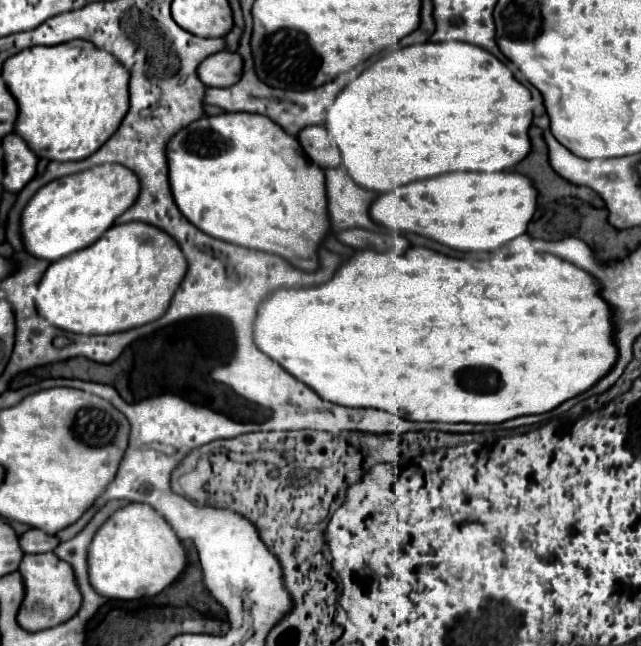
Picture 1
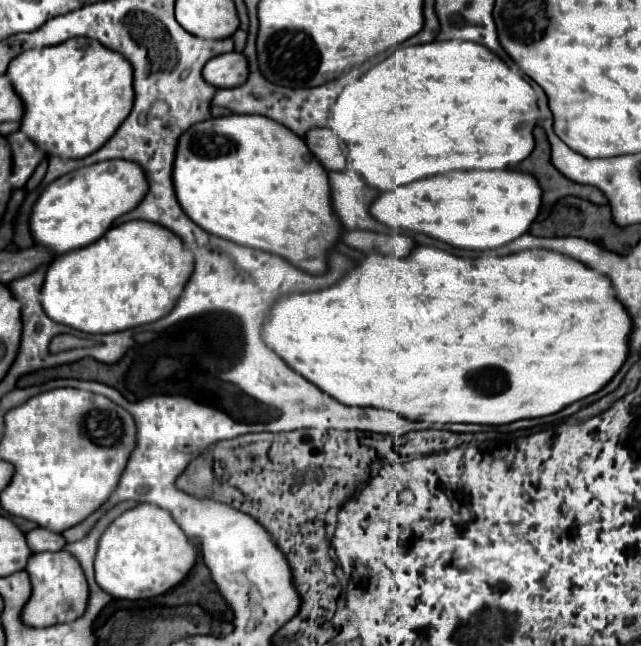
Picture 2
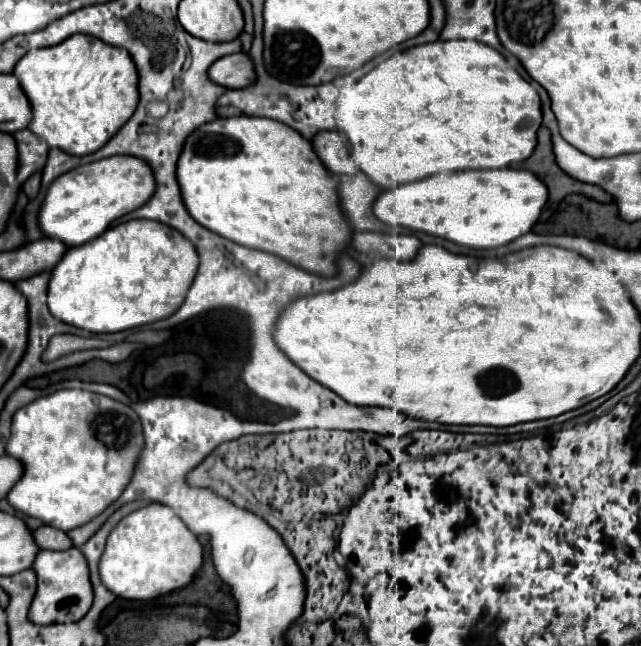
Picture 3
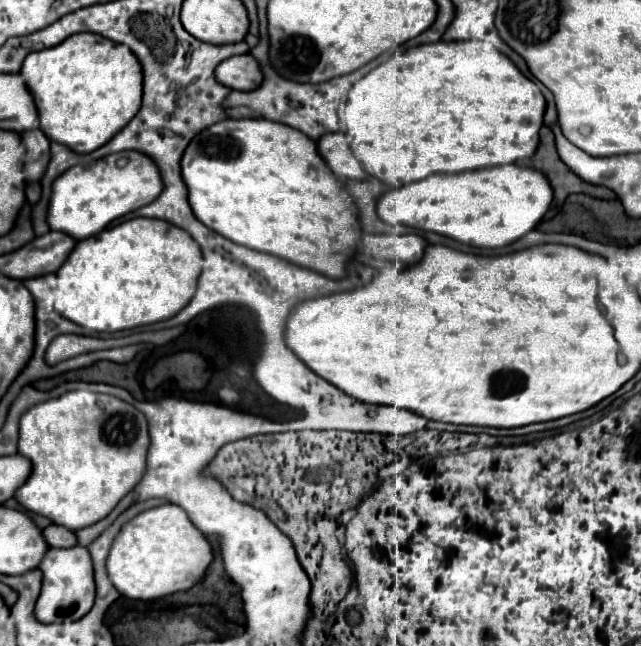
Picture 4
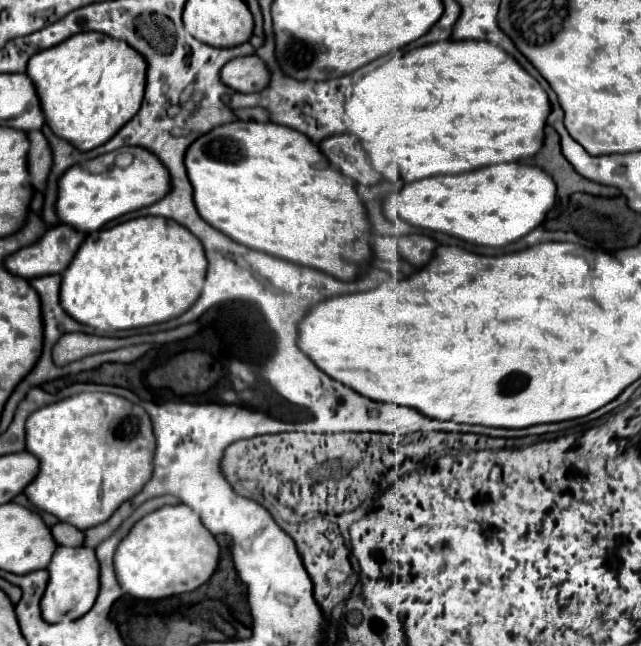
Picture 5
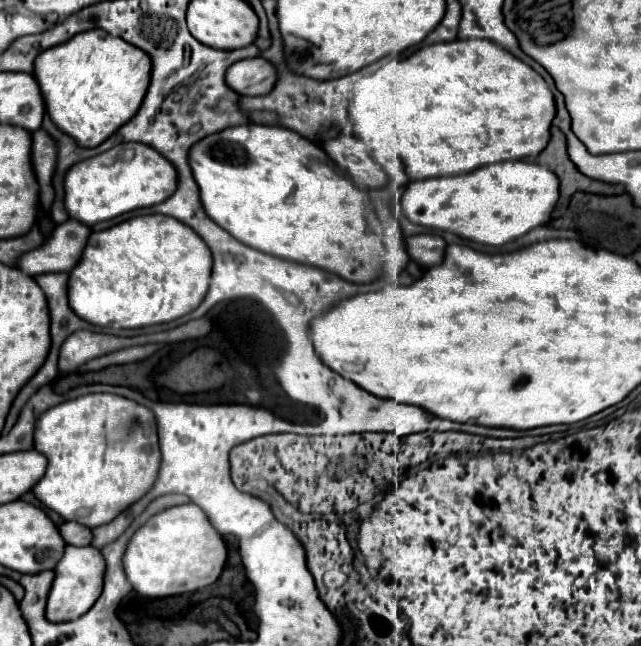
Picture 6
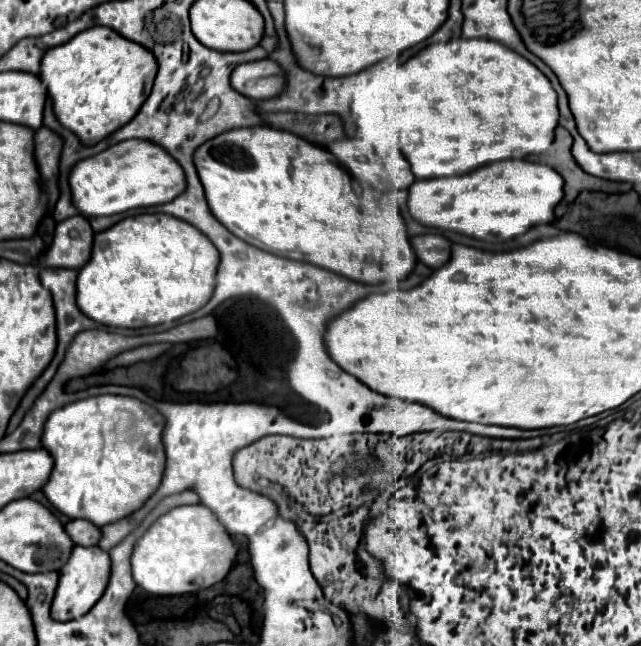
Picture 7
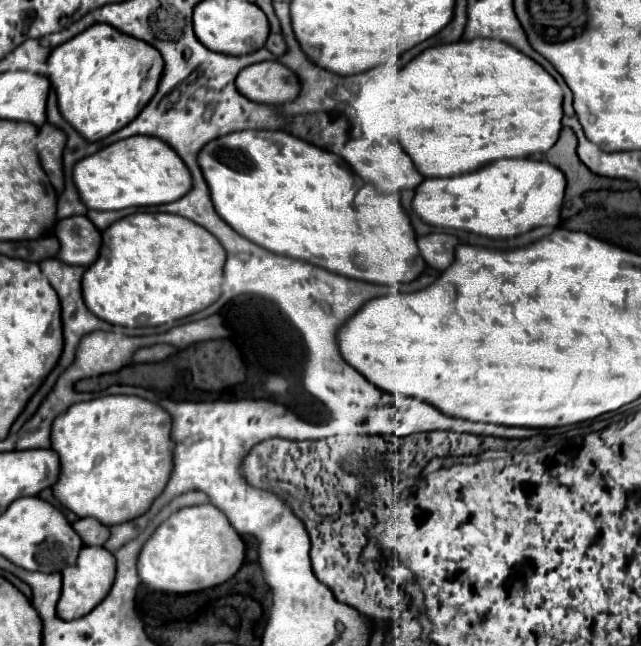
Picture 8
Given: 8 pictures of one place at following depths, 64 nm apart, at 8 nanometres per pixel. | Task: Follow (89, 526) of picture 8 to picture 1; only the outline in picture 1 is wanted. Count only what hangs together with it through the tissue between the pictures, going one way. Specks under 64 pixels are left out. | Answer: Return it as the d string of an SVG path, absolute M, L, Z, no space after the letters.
M30 528L20 536L20 548L24 554L42 554L42 552L52 552L58 544L56 536L50 536L46 532Z

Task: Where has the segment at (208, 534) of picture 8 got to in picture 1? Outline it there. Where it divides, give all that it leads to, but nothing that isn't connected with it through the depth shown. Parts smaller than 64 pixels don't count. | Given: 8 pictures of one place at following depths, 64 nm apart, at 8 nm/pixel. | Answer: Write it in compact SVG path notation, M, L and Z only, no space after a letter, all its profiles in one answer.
M148 504L118 508L94 534L88 556L88 580L96 594L116 600L136 600L160 594L186 566L186 550L168 522Z

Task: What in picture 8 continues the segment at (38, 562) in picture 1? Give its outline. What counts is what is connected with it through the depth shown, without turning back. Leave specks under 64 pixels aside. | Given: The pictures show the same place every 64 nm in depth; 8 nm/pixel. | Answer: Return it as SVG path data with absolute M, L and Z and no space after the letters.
M84 546L76 558L76 562L62 570L62 594L56 606L56 614L62 620L76 620L88 614L94 606L104 600L108 588L112 586L116 574L116 560L114 556L102 546Z

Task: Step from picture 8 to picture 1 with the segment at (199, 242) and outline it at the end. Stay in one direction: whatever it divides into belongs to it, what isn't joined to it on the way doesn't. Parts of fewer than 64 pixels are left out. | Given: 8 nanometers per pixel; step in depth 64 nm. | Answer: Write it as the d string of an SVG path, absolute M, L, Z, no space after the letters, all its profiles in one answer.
M116 224L92 246L52 262L36 286L38 314L54 328L72 334L114 334L158 320L186 272L178 244L162 230L144 224Z

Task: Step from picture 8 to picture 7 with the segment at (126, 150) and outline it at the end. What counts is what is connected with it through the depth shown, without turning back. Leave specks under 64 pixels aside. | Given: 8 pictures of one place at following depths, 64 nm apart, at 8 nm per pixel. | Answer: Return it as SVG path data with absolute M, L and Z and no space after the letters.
M126 140L106 148L96 156L80 160L72 168L68 182L72 204L80 216L90 220L174 200L184 190L184 170L158 144L148 140Z

